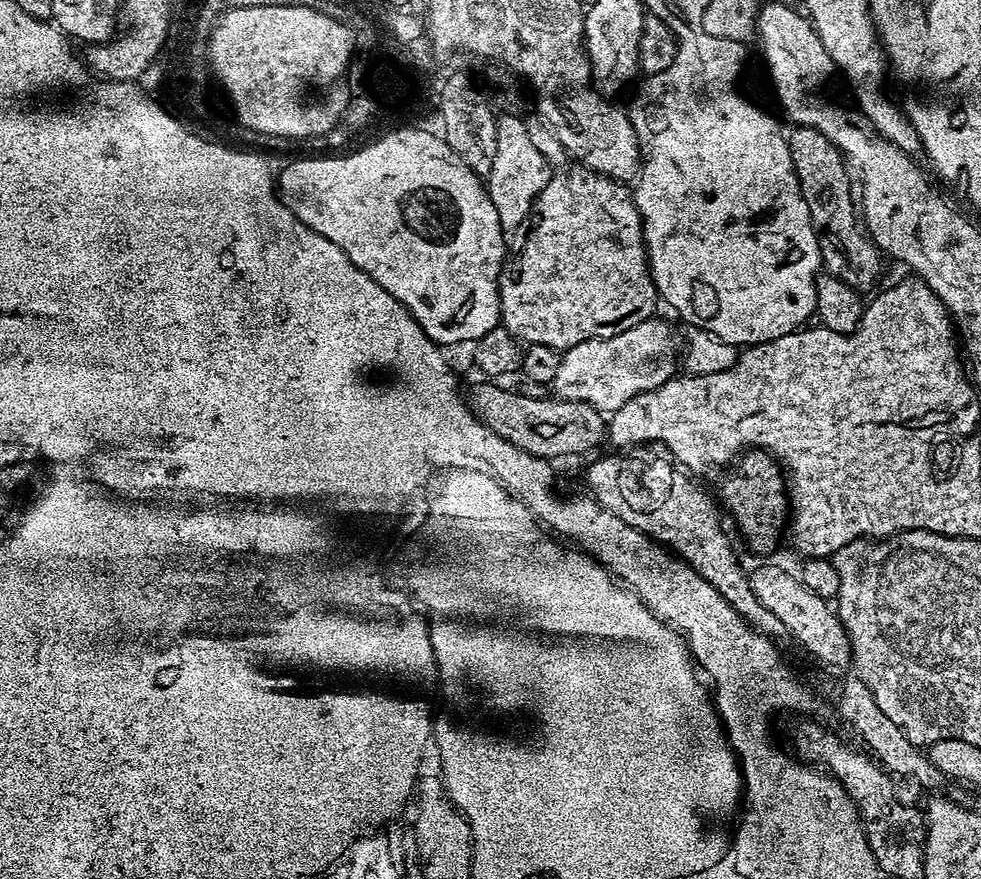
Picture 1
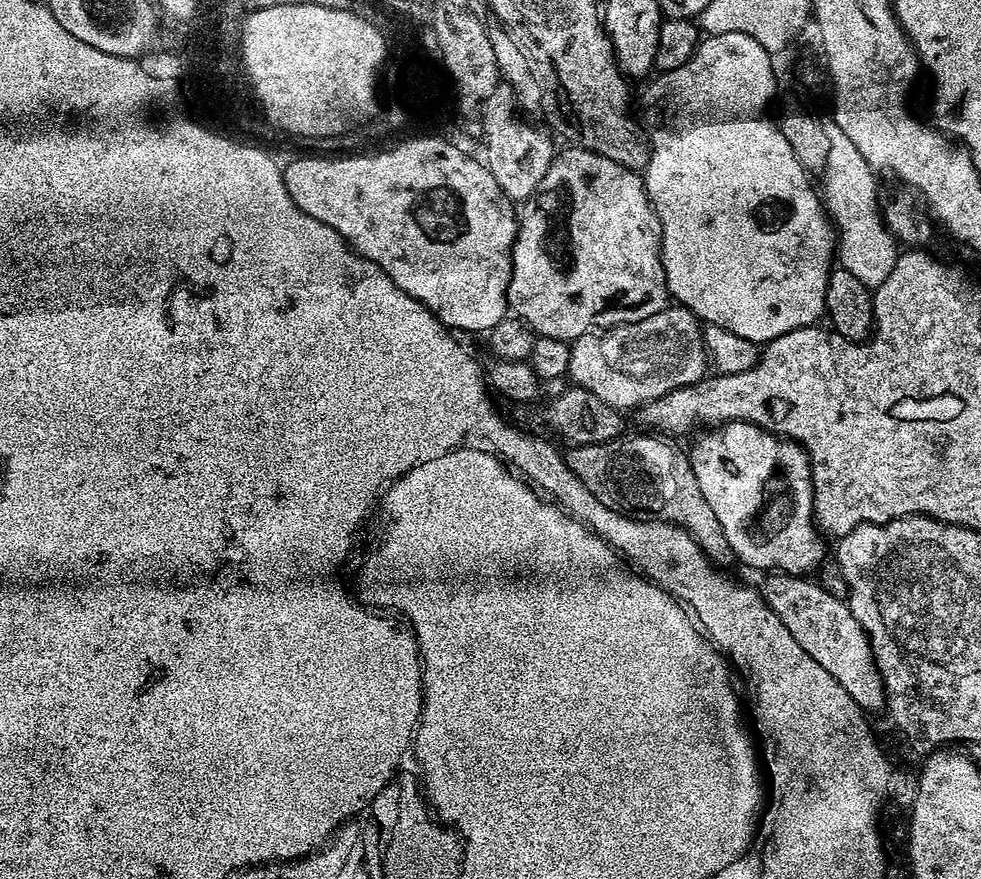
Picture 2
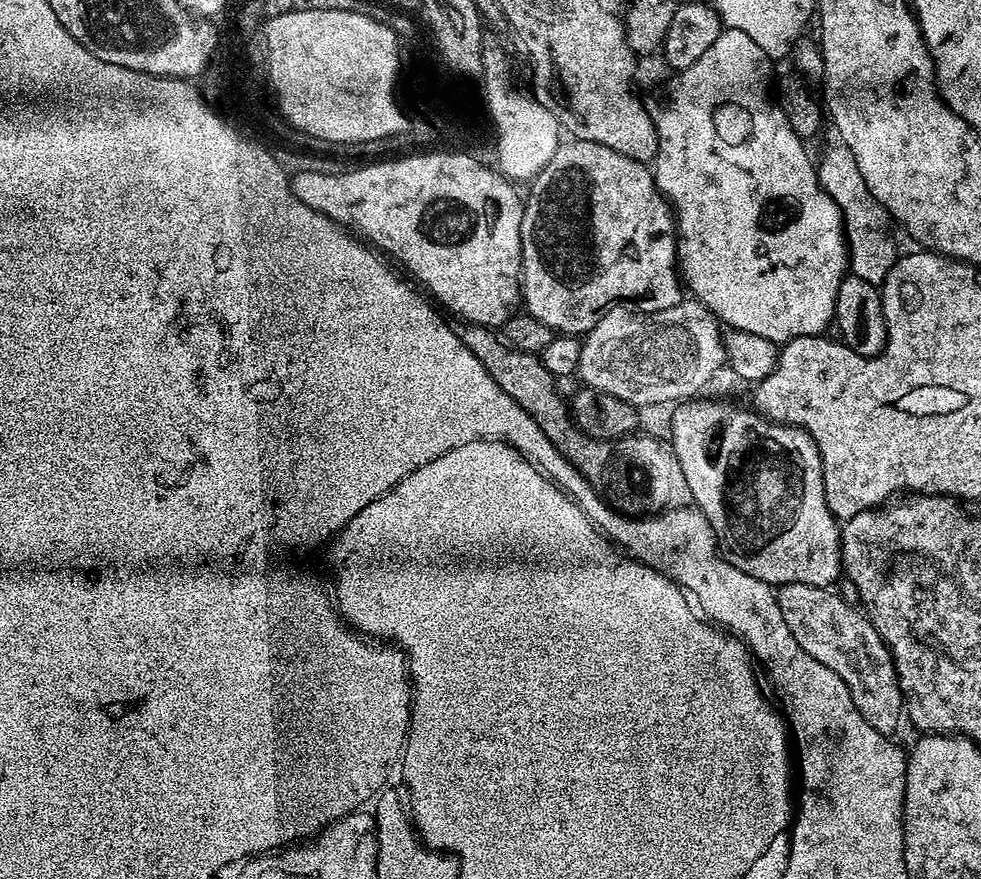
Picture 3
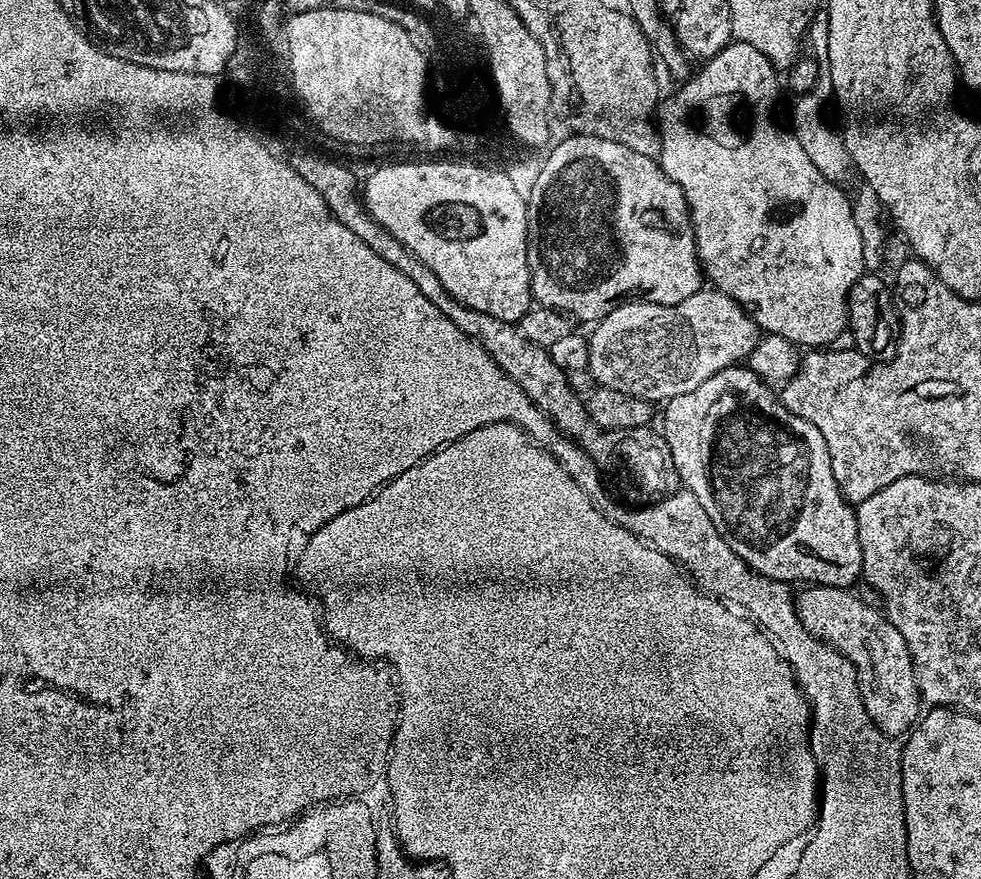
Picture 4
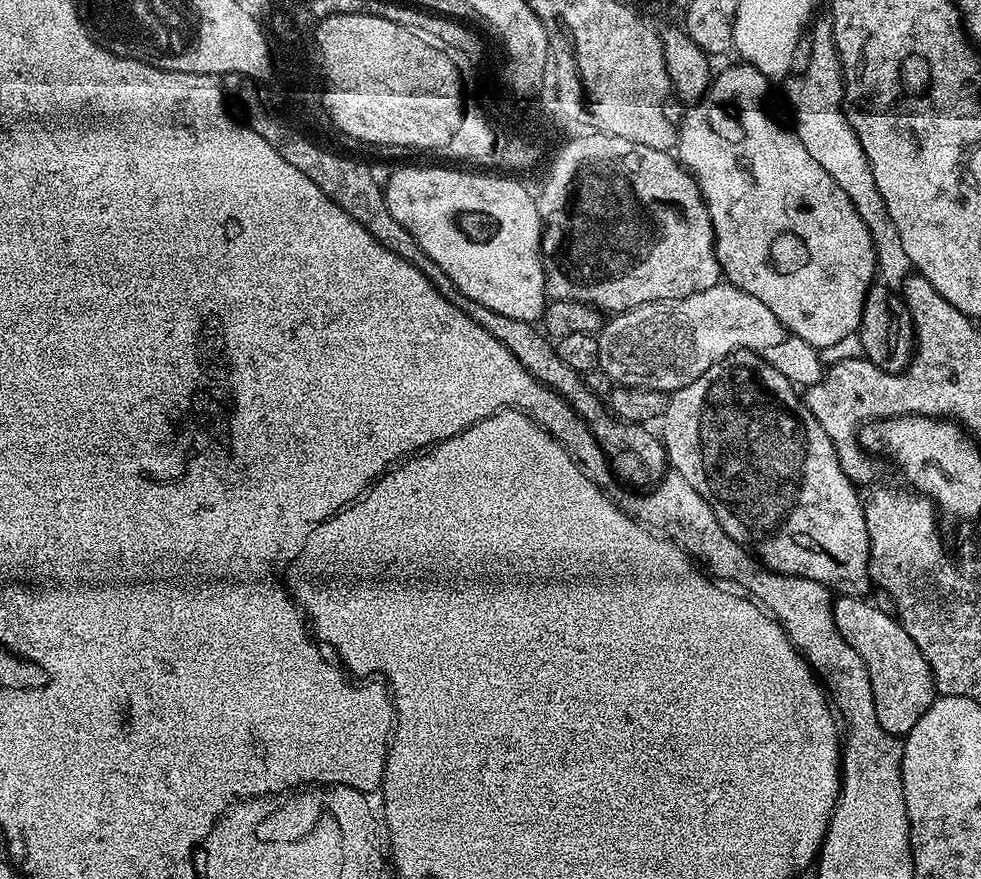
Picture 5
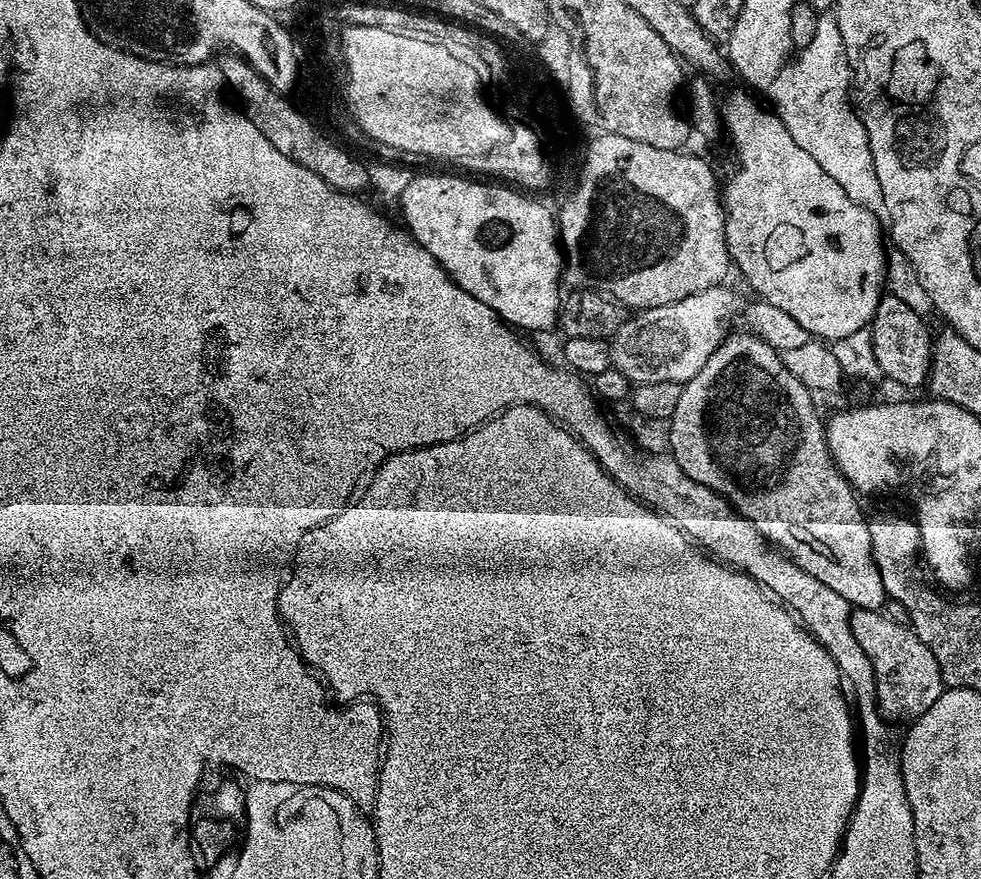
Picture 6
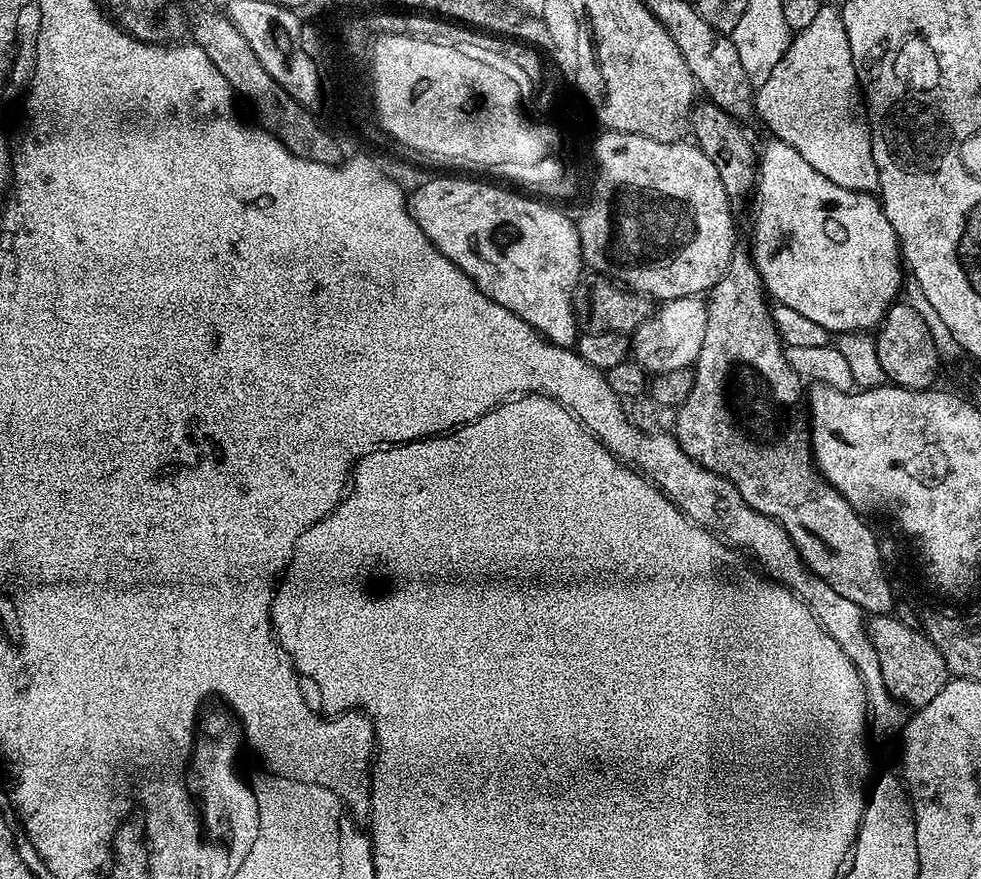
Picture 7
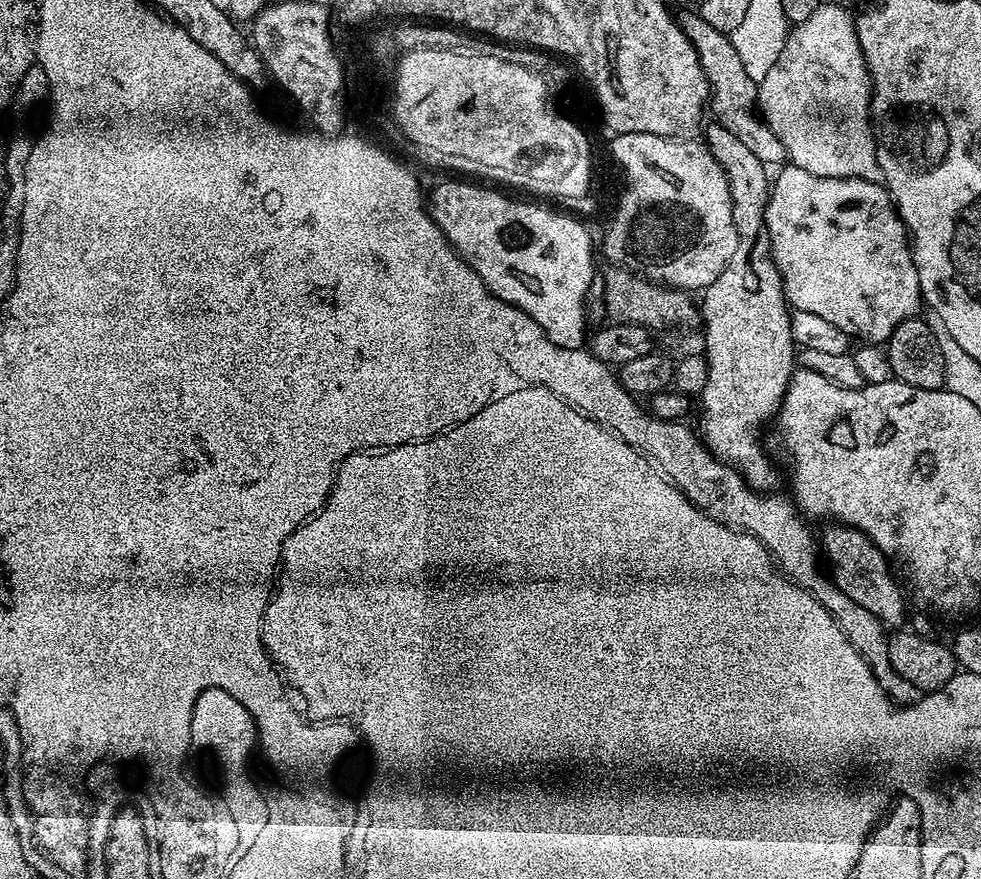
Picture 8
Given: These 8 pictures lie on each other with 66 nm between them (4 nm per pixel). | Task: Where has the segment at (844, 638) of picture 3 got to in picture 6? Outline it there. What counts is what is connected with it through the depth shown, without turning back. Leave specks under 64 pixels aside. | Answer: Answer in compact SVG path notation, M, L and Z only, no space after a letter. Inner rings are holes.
M857 608L850 618L850 630L854 630L854 638L858 638L858 646L870 658L870 666L874 666L876 679L876 705L885 720L897 722L916 720L945 692L946 685L942 678L942 670L938 666L938 658L924 645L907 623L899 624L891 620L880 610Z

